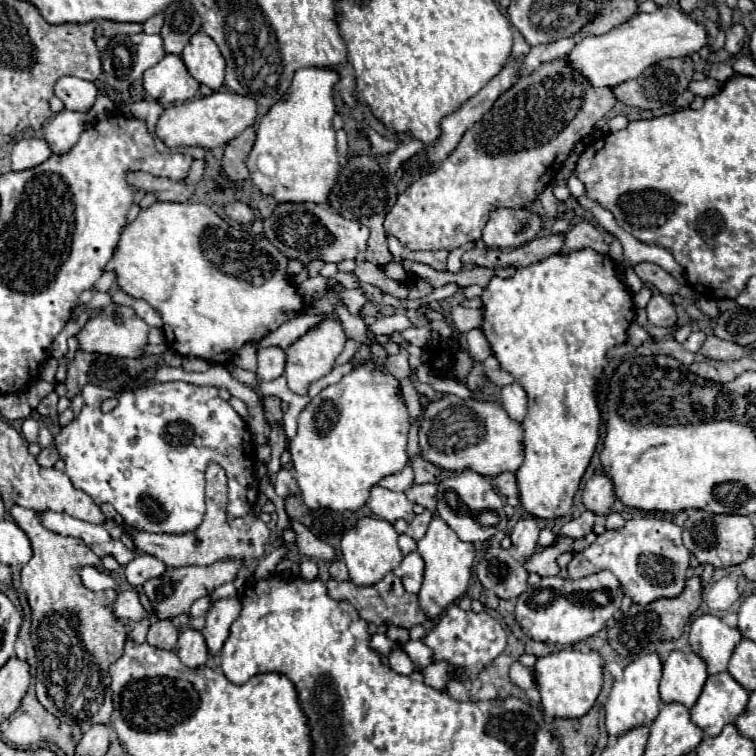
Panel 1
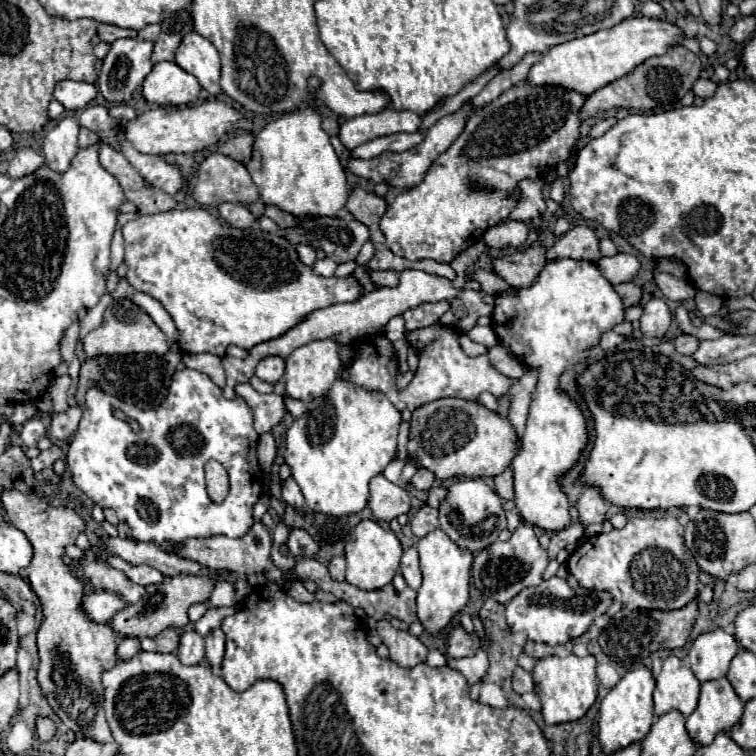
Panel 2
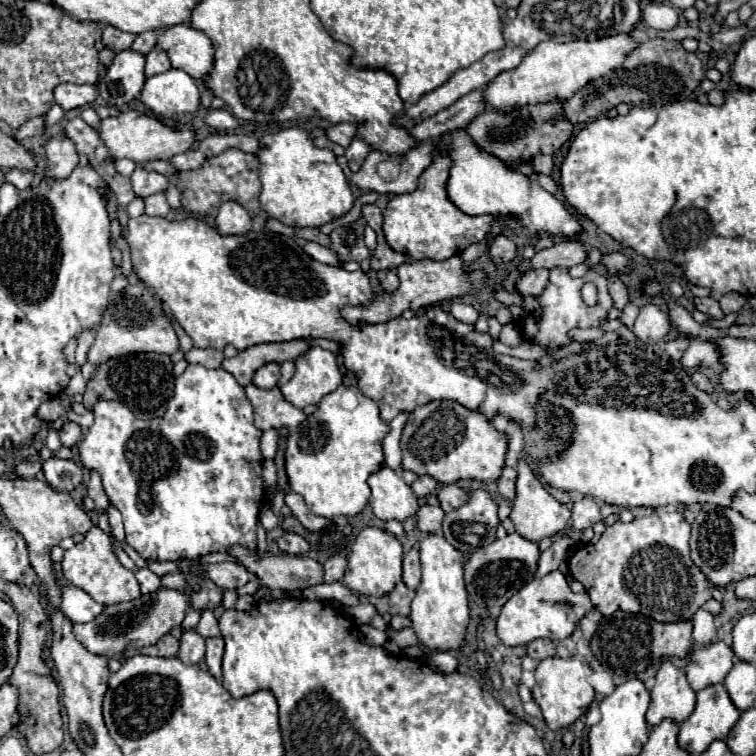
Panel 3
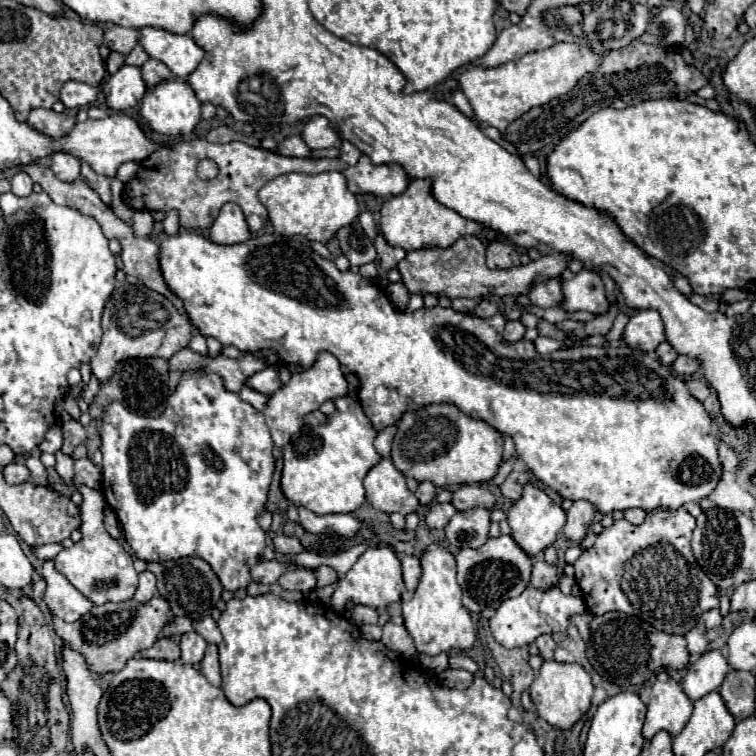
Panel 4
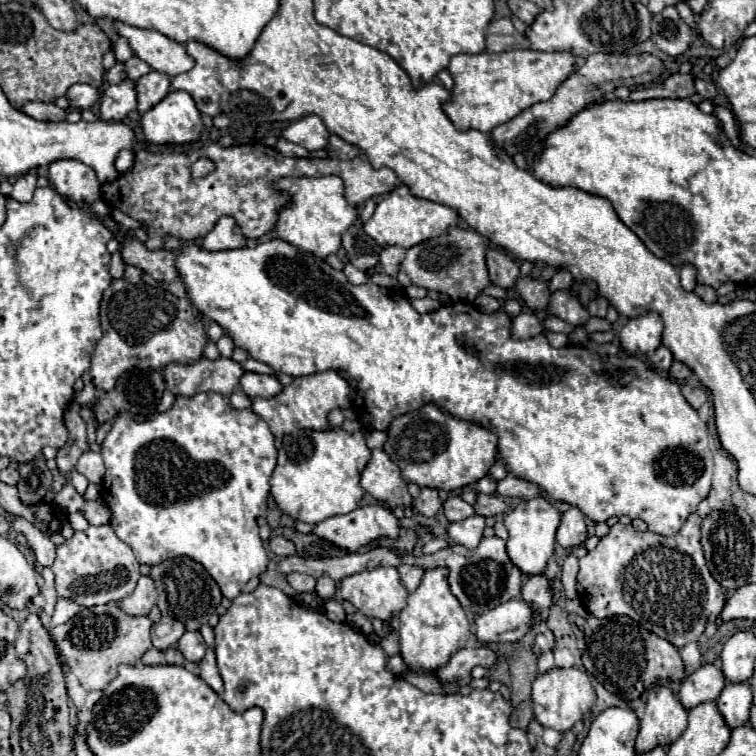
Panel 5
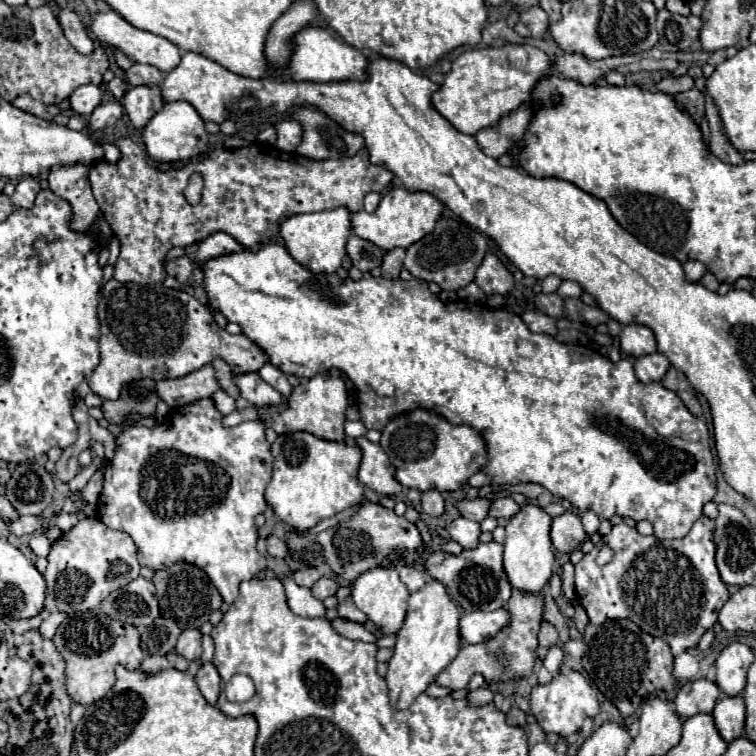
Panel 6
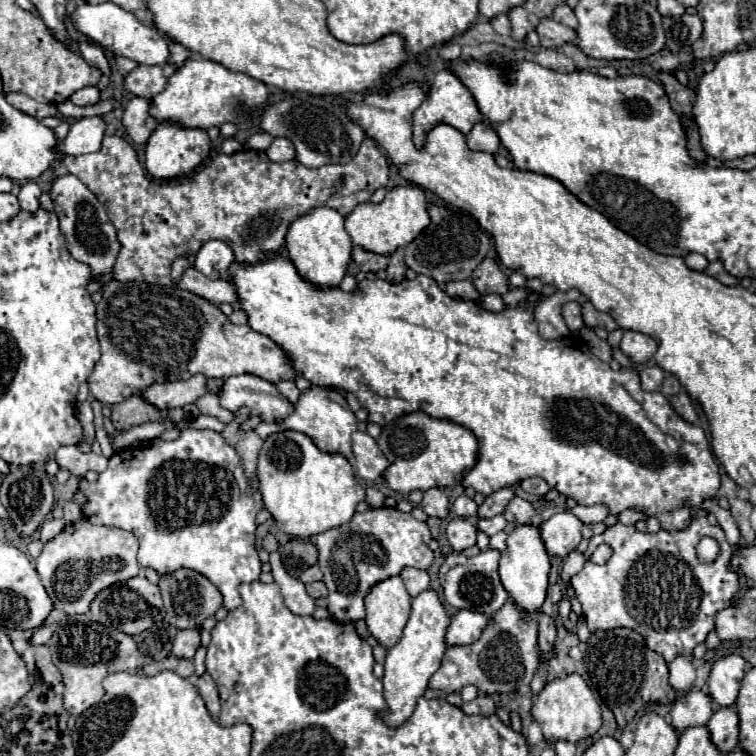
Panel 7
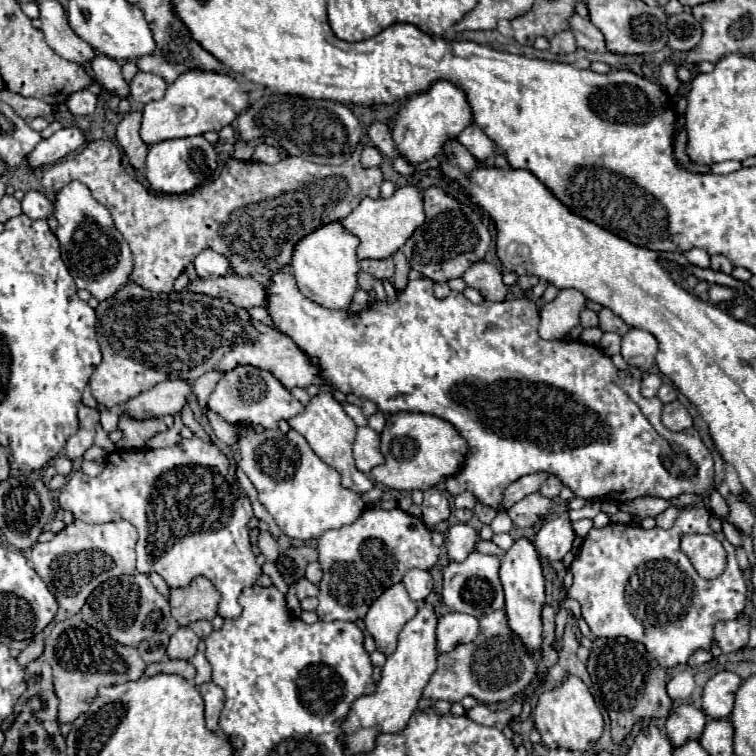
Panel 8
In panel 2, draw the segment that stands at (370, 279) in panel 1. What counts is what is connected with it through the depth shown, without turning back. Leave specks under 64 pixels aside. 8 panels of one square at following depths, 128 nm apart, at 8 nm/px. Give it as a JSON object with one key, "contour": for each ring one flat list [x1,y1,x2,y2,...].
{"contour":[[372,272,372,282,376,286,388,286,394,288,398,284,398,274,396,272]]}

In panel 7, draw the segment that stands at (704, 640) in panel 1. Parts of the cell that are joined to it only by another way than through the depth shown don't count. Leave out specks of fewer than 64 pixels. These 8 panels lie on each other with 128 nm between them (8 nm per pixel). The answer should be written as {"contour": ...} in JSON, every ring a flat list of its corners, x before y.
{"contour":[[700,690,678,696,672,704,670,724,676,732,684,732,690,726,706,726,712,716,712,700]]}

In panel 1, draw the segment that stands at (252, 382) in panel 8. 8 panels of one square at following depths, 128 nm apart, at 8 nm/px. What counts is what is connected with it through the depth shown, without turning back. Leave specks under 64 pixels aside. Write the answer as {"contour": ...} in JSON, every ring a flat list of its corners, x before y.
{"contour":[[262,348,258,350,256,374,264,382,276,380,278,376,284,374,284,364,286,364,286,354,282,348]]}

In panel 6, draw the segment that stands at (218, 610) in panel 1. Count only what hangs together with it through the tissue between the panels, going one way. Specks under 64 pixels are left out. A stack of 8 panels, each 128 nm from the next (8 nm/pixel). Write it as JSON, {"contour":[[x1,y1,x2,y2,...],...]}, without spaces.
{"contour":[[204,662,196,674,196,684,202,692,202,696,208,700,208,704,216,704,218,692,220,692,220,674,214,668,212,662]]}

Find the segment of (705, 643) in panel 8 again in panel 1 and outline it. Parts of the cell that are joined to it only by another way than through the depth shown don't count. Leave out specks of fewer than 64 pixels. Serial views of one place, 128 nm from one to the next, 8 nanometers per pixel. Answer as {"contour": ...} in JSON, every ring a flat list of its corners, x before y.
{"contour":[[632,518,626,522,624,528,606,530,604,534,600,534,596,538,594,544,584,548,582,552,576,552,572,562,568,564,568,574,572,580,578,580,578,578,586,578,590,574,602,572,602,570,610,570,618,578,620,586,624,588,624,594,630,596,634,604,646,606,660,598,680,596,684,590,684,582,688,578,686,576,688,566,690,566,690,552,682,544,682,528,680,526,676,526,670,520,660,520,660,518]]}

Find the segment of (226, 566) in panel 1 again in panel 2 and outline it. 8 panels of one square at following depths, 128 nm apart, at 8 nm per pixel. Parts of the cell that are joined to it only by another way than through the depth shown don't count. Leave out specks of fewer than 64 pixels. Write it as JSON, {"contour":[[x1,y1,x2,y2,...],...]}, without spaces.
{"contour":[[184,574,184,576,174,576,162,584,156,586,148,586,146,594,132,606,126,606,122,610,118,610,112,620,108,622,108,626,122,638,154,638,158,636,164,628,182,628,188,624,188,608,192,604,198,602,206,602,210,598,210,592,214,588,214,576,212,578,204,578,204,576,192,576,192,574]]}

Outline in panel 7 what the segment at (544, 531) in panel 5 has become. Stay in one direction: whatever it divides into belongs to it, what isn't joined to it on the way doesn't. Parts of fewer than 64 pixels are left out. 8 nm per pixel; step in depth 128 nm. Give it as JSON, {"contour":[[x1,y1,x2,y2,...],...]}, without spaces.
{"contour":[[516,526,508,534,506,550,502,552,500,558,500,580,518,610,536,614,542,608,548,588,548,572,550,572,550,558,546,554,544,542,540,540,540,530,536,526]]}

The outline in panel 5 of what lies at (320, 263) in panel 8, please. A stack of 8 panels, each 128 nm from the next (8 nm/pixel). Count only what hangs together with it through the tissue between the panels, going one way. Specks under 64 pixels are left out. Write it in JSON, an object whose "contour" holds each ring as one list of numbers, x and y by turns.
{"contour":[[338,176,282,178,276,182,276,188,290,196,290,206,280,212,276,222,278,238,288,240,292,246,310,252,320,260,336,254,342,244,342,234,358,220,356,208,344,198,344,182]]}

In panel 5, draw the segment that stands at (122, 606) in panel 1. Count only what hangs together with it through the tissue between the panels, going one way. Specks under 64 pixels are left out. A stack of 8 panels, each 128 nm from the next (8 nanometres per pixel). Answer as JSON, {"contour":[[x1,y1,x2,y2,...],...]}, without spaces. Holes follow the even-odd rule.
{"contour":[[12,516,12,528,26,536,26,542,32,548,40,566,52,564,52,560,56,558,56,546,50,542,50,538,42,530,38,530,32,522,28,522,22,516],[58,600,56,610,54,610,52,618,50,618,50,628,68,622,68,620,70,620,72,616,76,616,78,612,80,612,80,606,78,606,78,604,72,604,72,600]]}

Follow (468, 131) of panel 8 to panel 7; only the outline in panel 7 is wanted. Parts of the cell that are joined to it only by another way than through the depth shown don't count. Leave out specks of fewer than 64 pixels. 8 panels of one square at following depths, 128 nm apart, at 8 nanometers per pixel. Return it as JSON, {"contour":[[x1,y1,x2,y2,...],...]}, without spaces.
{"contour":[[478,122,478,124,474,124,472,130,466,134,466,144,468,144,468,148,472,148,472,150,496,154,496,150,500,148,500,138,496,136,496,132,494,132,486,122]]}

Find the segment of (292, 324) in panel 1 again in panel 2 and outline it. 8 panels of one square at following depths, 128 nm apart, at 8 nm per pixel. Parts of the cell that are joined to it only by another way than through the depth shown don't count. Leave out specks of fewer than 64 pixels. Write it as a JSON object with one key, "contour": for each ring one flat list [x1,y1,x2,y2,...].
{"contour":[[404,270,400,274,400,284,396,288,378,288,374,292,364,294,360,300,346,302,346,304,332,304,328,308,316,310,304,322,300,322,296,328,288,330,284,336,268,340,268,342,262,342,262,344,250,348,246,358,230,358,230,356,226,356,226,360,224,360,224,364,226,364,226,388,224,388,224,394,228,398,232,398,234,396,232,388,236,384,248,382,252,378,252,374,254,374,256,364,266,356,288,358,296,348,300,348,300,346,304,346,308,342,314,342,314,340,324,340,324,338,332,338,332,340,342,342,342,344,362,340,364,336,372,336,380,328,384,328,390,318,394,318,398,314,404,314,406,310,416,308,416,306,426,304,426,302,438,302,438,300,444,300,444,298,450,300,452,292,454,292,454,288,452,288,448,278,442,278,442,276,436,276,436,274,428,274,428,272,422,272,422,270]]}

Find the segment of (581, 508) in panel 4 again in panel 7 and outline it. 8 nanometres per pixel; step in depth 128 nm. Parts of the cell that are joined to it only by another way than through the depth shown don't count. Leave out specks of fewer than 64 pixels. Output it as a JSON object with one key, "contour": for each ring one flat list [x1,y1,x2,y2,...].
{"contour":[[560,512,544,520,540,526,540,538,546,546,546,552,552,556,568,556,578,548,582,540,582,522,572,512]]}

